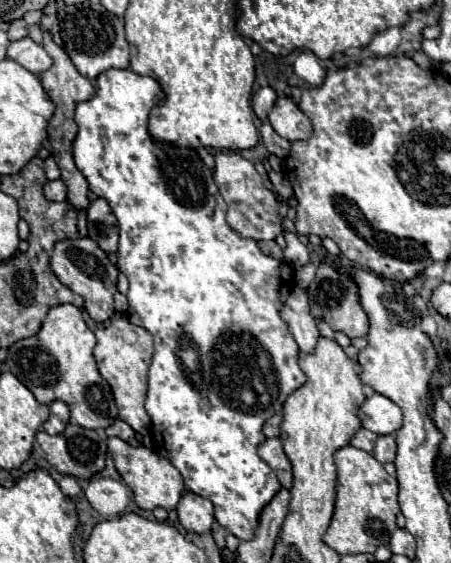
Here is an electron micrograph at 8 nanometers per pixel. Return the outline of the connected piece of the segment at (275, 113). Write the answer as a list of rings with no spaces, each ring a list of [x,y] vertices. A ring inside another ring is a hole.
[[[289,97],[277,99],[277,103],[273,105],[273,109],[267,115],[267,119],[273,125],[273,129],[281,137],[285,137],[287,141],[307,139],[313,133],[311,119]]]

